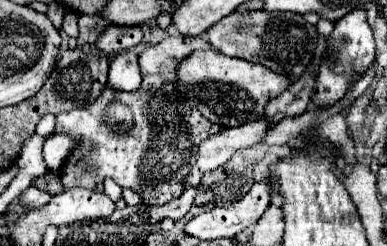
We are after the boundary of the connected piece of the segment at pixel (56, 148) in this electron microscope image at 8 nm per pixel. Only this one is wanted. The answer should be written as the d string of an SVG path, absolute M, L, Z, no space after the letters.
M53 133L51 137L47 137L45 147L43 147L43 157L45 157L47 169L49 171L61 169L61 165L69 157L69 153L73 153L73 145L75 145L73 137L69 137L65 133Z

